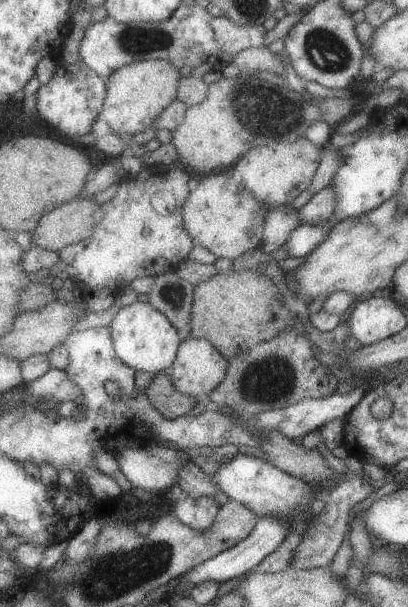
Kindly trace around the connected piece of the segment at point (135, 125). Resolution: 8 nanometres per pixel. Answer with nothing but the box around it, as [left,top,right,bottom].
[99,59,179,137]

